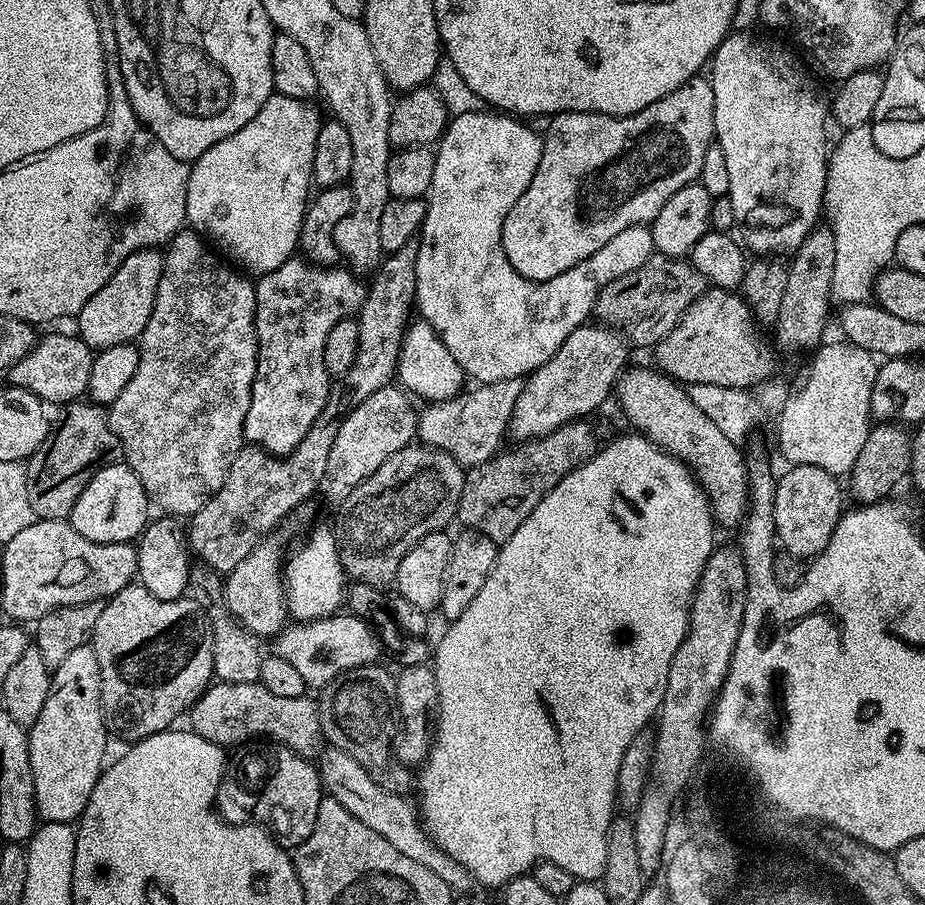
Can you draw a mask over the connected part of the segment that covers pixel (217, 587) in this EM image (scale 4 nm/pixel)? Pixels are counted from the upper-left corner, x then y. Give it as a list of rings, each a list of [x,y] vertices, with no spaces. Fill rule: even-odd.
[[[207,566],[199,567],[191,569],[190,592],[195,599],[205,606],[216,604],[213,608],[207,609],[208,619],[212,621],[212,670],[215,679],[226,684],[233,684],[234,682],[257,683],[265,657],[265,653],[260,652],[261,637],[243,628],[221,603],[224,594],[221,573],[213,572]]]

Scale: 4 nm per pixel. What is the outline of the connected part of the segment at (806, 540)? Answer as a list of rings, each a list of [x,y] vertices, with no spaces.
[[[793,464],[788,470],[784,477],[777,479],[772,494],[772,525],[776,528],[779,547],[808,562],[826,550],[834,530],[840,525],[846,503],[840,493],[841,481],[835,475],[810,465]]]

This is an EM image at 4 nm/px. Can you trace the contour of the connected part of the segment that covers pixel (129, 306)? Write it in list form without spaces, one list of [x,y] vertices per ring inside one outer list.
[[[143,248],[130,254],[130,258],[126,258],[126,262],[118,266],[118,270],[114,270],[110,282],[106,282],[106,286],[102,286],[102,290],[98,290],[98,294],[94,294],[78,314],[78,335],[88,348],[99,350],[139,341],[154,310],[154,298],[158,294],[163,265],[163,251]]]

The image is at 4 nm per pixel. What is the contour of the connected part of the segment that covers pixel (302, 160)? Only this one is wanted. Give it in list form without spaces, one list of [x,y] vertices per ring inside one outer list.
[[[274,94],[262,110],[238,130],[238,134],[222,138],[222,142],[210,146],[210,150],[191,165],[186,190],[187,223],[195,231],[206,233],[207,239],[217,249],[224,248],[223,255],[233,256],[245,273],[256,272],[257,277],[262,277],[270,270],[278,270],[282,262],[293,259],[300,243],[304,210],[310,200],[308,187],[311,189],[314,184],[314,142],[318,142],[321,123],[322,115],[312,102]]]

